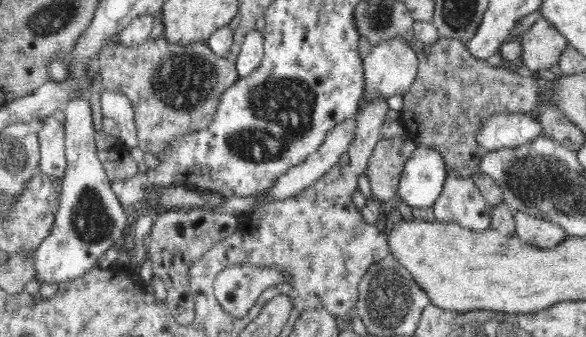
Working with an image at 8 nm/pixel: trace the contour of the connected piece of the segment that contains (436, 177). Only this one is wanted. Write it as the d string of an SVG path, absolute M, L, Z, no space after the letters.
M420 144L403 167L396 200L411 210L430 208L441 193L447 175L440 155Z

